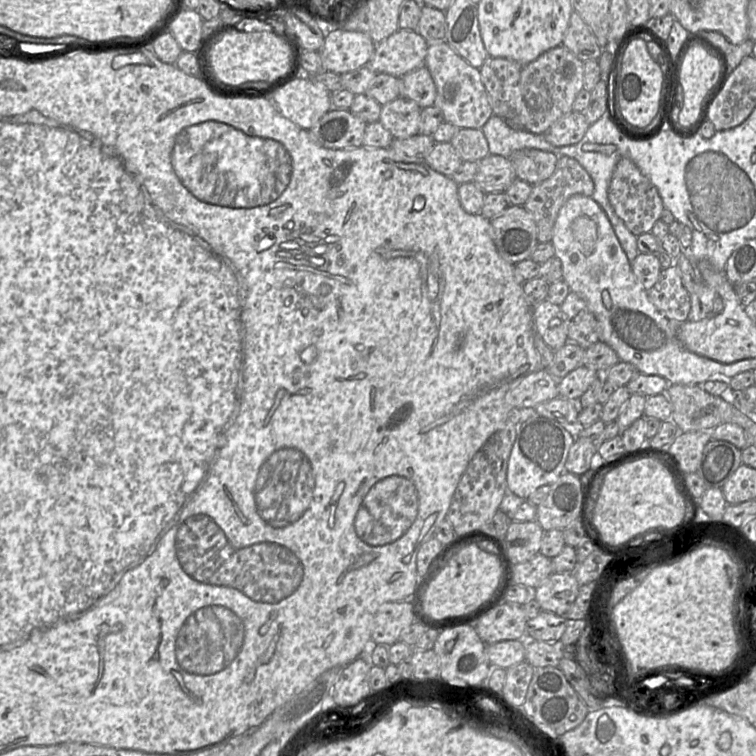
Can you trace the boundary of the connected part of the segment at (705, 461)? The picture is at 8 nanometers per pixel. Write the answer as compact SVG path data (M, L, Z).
M711 439L702 452L697 474L708 488L722 488L742 464L742 451L725 440Z

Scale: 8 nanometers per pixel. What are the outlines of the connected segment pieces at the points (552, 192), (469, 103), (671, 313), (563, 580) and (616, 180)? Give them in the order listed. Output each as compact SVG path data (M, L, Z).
M559 156L554 173L543 182L532 185L532 191L523 205L532 214L536 222L538 242L551 242L558 213L571 196L581 194L591 197L594 187L591 176L576 159Z
M446 41L429 43L425 66L436 87L434 106L442 111L444 121L457 129L481 129L493 115L493 110L479 69L471 66Z
M675 264L661 270L657 282L647 290L649 300L658 311L671 320L684 322L691 309L690 294L682 284Z
M552 573L532 596L542 611L564 616L577 598L580 585L572 573Z
M627 157L621 158L616 164L609 186L608 197L616 214L636 236L651 232L664 209L663 201L657 188L636 164Z

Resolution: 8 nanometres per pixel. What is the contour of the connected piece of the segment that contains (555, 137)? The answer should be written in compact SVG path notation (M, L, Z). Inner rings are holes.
M571 111L554 122L543 136L555 146L572 145L584 137L589 126L583 112Z

